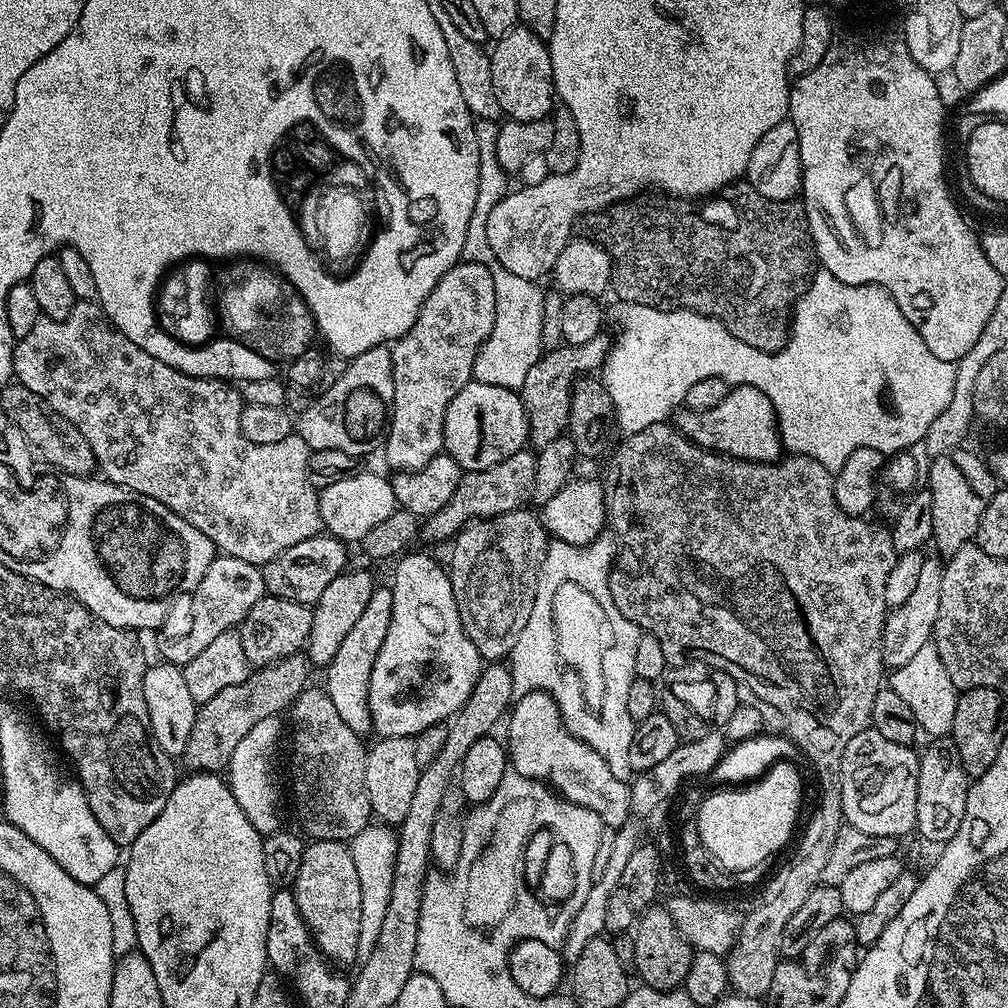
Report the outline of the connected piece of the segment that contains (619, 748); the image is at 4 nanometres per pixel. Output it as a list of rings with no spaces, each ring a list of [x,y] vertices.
[[[608,534],[599,535],[587,547],[576,547],[570,542],[553,539],[542,562],[530,618],[522,634],[518,634],[518,642],[514,642],[514,650],[510,657],[515,695],[522,697],[531,692],[548,692],[556,700],[566,730],[574,738],[584,740],[605,758],[613,758],[612,756],[627,758],[630,754],[634,721],[630,718],[630,710],[626,710],[626,702],[630,698],[630,682],[637,679],[634,660],[637,657],[642,629],[625,616],[616,614],[611,617],[610,639],[606,644],[604,662],[604,701],[598,705],[598,711],[593,710],[586,702],[576,671],[560,658],[554,630],[554,594],[558,594],[558,590],[564,584],[575,584],[579,576],[592,576],[592,572],[596,572],[596,580],[600,580],[602,585],[601,604],[611,605],[612,595],[608,576],[612,572],[612,561],[615,560],[617,551],[617,541]]]

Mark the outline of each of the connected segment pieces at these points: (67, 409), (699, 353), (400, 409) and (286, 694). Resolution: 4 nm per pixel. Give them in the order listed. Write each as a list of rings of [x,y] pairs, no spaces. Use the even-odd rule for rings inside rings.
[[[77,300],[74,310],[70,310],[70,318],[65,320],[46,320],[42,318],[38,322],[34,322],[30,334],[26,334],[26,338],[16,341],[14,377],[18,383],[26,386],[26,390],[38,394],[38,398],[45,400],[55,412],[62,414],[67,420],[74,422],[74,426],[78,426],[78,430],[82,430],[86,442],[90,442],[90,450],[94,450],[96,466],[102,473],[103,479],[123,488],[128,488],[131,492],[146,494],[146,498],[154,498],[158,502],[162,502],[162,506],[174,510],[174,514],[178,514],[186,522],[190,522],[190,526],[202,530],[202,534],[206,534],[206,538],[210,538],[212,545],[223,555],[242,558],[242,562],[250,562],[257,566],[270,563],[280,552],[286,551],[298,542],[306,542],[306,538],[321,535],[320,494],[308,477],[308,453],[310,449],[307,442],[298,434],[290,435],[282,442],[274,442],[273,444],[255,444],[246,440],[243,434],[240,433],[242,401],[239,387],[222,380],[211,380],[210,378],[191,376],[185,372],[179,372],[174,370],[174,366],[166,366],[166,362],[158,362],[158,358],[150,358],[150,354],[146,354],[146,350],[141,348],[136,348],[135,352],[123,352],[119,358],[114,358],[114,352],[106,350],[104,356],[102,356],[102,376],[98,376],[98,350],[88,350],[90,354],[94,354],[94,366],[86,368],[84,366],[86,360],[82,360],[82,358],[86,358],[86,346],[82,346],[84,344],[82,340],[88,338],[90,334],[92,334],[92,338],[98,338],[98,330],[86,332],[88,330],[86,326],[100,326],[98,318],[101,314],[102,318],[108,318],[102,308],[94,310],[93,301]]]
[[[823,270],[817,271],[816,277],[808,285],[808,290],[802,294],[802,298],[796,304],[792,313],[790,339],[778,352],[754,350],[754,346],[746,346],[746,342],[734,338],[734,334],[730,334],[730,330],[726,330],[726,326],[722,326],[722,322],[697,312],[665,310],[641,304],[621,303],[619,307],[610,312],[611,319],[612,316],[616,319],[616,324],[621,328],[621,332],[617,334],[616,340],[614,336],[611,341],[608,357],[604,360],[602,381],[616,411],[615,427],[621,428],[621,433],[624,434],[646,430],[646,426],[665,423],[677,411],[677,408],[684,404],[686,390],[690,390],[690,386],[694,386],[694,382],[702,382],[702,378],[722,378],[729,386],[742,384],[754,386],[758,390],[762,390],[762,394],[766,394],[766,398],[770,398],[776,411],[776,422],[780,426],[780,441],[789,453],[814,458],[814,462],[822,462],[822,466],[837,470],[859,447],[870,447],[885,454],[900,451],[903,453],[912,445],[923,441],[925,434],[930,430],[930,422],[934,422],[934,418],[938,418],[938,414],[942,414],[942,410],[946,410],[946,406],[954,394],[956,364],[953,361],[938,358],[935,354],[930,354],[930,350],[926,346],[926,342],[922,342],[918,330],[914,330],[914,326],[910,326],[906,314],[902,314],[902,310],[898,310],[898,302],[894,302],[894,298],[885,288],[880,288],[876,284],[838,282],[838,278],[834,278],[834,274]],[[885,390],[892,391],[892,400],[896,400],[896,408],[892,408],[892,412],[888,412],[888,408],[884,408]]]
[[[461,262],[455,264],[430,290],[426,302],[422,302],[418,318],[406,334],[402,334],[391,345],[392,369],[394,370],[394,402],[384,437],[382,453],[396,472],[415,472],[426,466],[444,452],[444,411],[446,406],[472,381],[472,371],[478,350],[490,334],[496,317],[496,287],[492,269],[486,264]]]
[[[303,655],[287,656],[264,668],[255,669],[246,679],[238,682],[238,686],[226,686],[226,690],[214,694],[210,702],[197,707],[182,763],[193,773],[223,773],[238,742],[246,738],[246,733],[257,722],[262,722],[262,718],[280,716],[283,708],[284,711],[291,709],[292,703],[309,687],[308,671],[310,665]]]

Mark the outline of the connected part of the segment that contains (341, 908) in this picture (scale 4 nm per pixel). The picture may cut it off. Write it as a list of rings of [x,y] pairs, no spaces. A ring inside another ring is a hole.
[[[312,840],[302,854],[294,895],[298,910],[312,931],[312,940],[324,959],[336,966],[355,965],[356,951],[362,948],[362,890],[358,870],[354,870],[351,847],[343,840]]]

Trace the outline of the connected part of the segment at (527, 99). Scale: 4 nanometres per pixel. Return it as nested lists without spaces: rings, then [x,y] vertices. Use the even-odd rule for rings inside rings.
[[[517,26],[493,44],[496,45],[490,48],[490,71],[501,113],[507,119],[520,123],[547,117],[553,111],[558,97],[546,41],[530,29]]]

